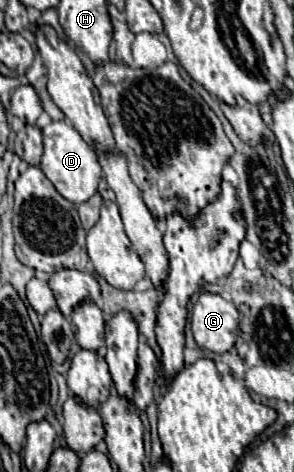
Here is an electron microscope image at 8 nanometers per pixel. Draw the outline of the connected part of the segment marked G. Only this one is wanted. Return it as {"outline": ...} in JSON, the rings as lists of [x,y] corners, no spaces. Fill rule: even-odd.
{"outline":[[[200,294],[192,310],[192,334],[200,348],[214,354],[228,352],[238,334],[240,314],[236,306],[218,294]]]}

